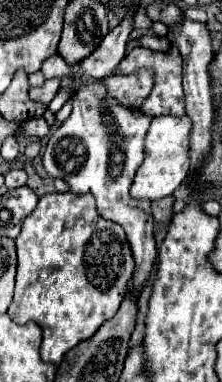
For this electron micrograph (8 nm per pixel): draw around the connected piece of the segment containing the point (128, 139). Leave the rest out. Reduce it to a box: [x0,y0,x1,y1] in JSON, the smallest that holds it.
[41,79,157,295]

